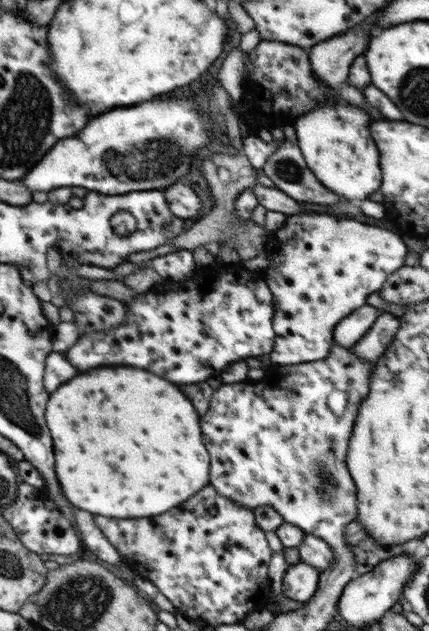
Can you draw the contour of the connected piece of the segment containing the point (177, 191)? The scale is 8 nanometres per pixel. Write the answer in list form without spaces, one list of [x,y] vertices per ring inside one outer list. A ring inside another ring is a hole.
[[[177,182],[165,190],[165,198],[169,202],[169,209],[175,212],[177,220],[192,219],[201,216],[204,212],[202,201],[199,196],[191,189],[192,185],[186,182]]]

